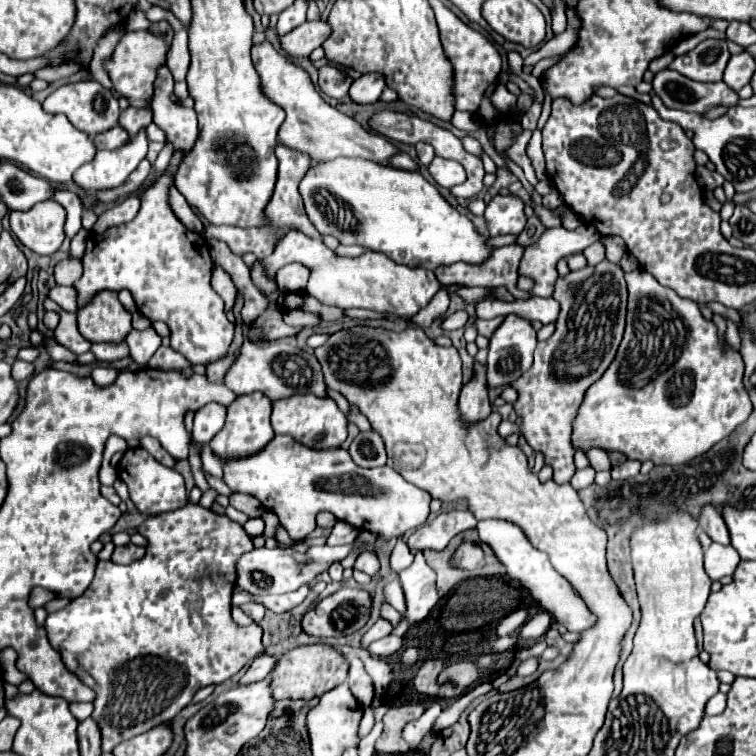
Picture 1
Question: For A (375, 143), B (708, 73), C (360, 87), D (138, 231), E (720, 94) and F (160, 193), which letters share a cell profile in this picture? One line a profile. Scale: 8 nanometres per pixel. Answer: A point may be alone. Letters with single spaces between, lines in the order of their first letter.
A
B
C
D F
E

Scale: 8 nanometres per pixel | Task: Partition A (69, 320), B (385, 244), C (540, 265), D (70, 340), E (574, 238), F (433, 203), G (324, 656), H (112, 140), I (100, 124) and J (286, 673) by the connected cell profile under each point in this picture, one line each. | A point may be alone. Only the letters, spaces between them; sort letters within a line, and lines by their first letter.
A D
B F
C E
G J
H
I

